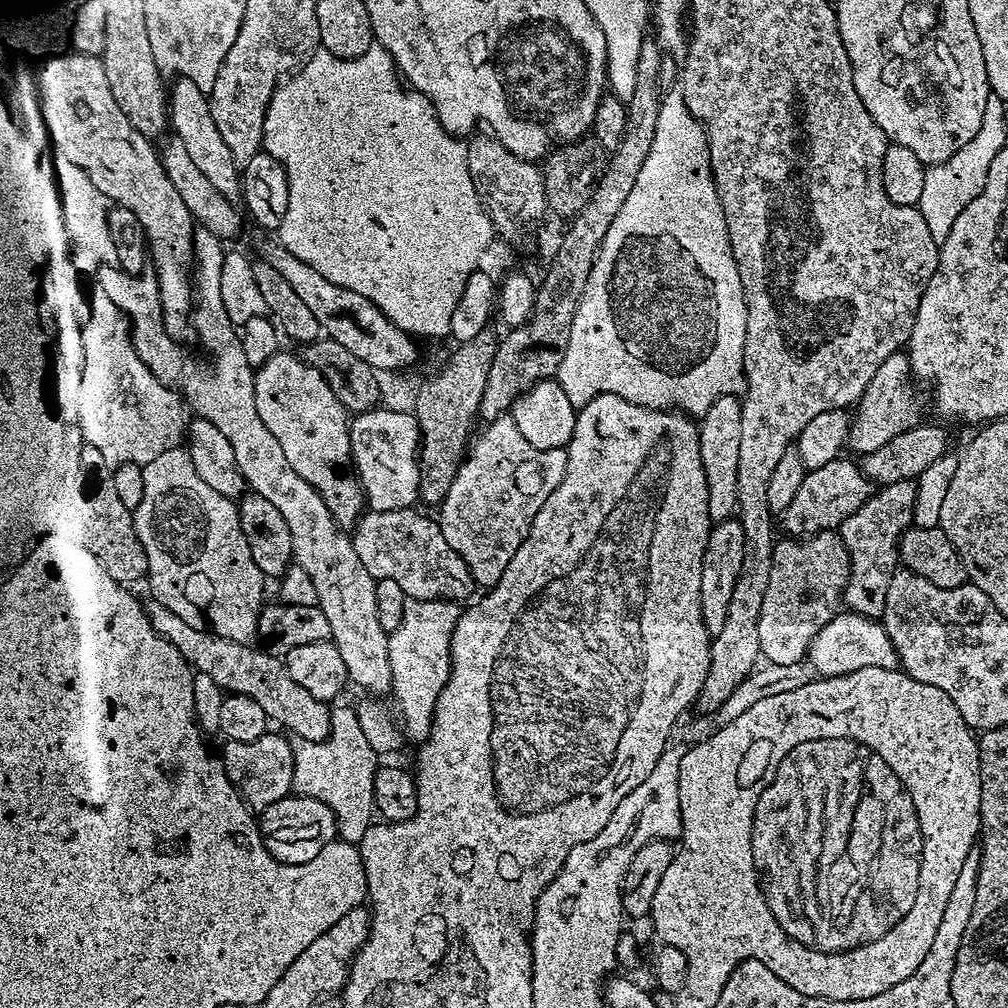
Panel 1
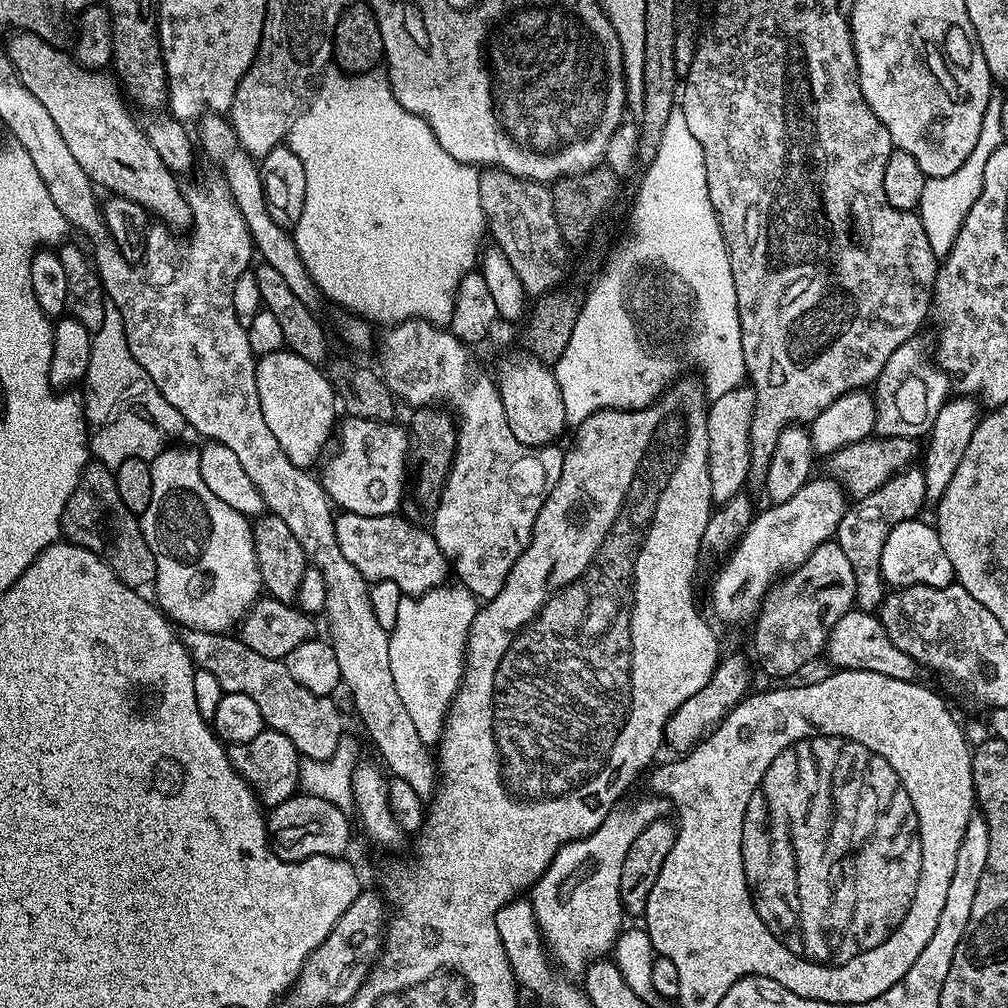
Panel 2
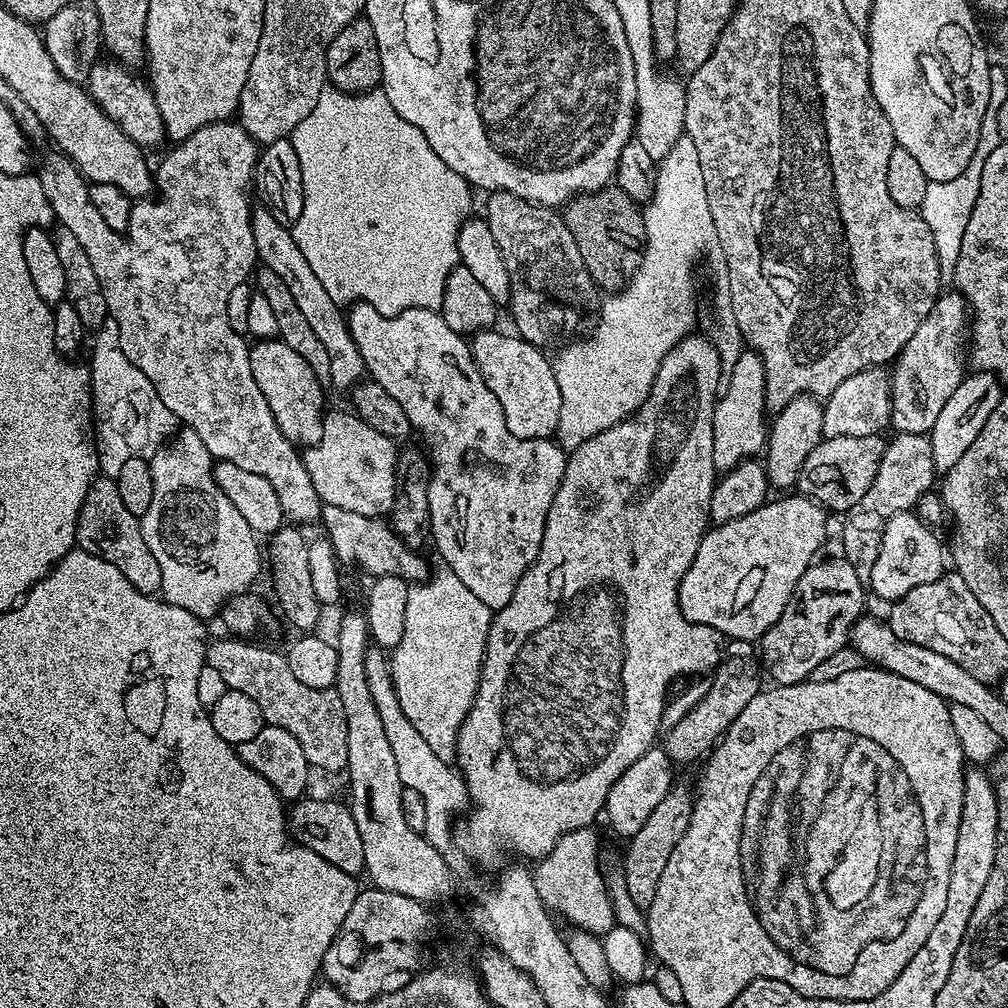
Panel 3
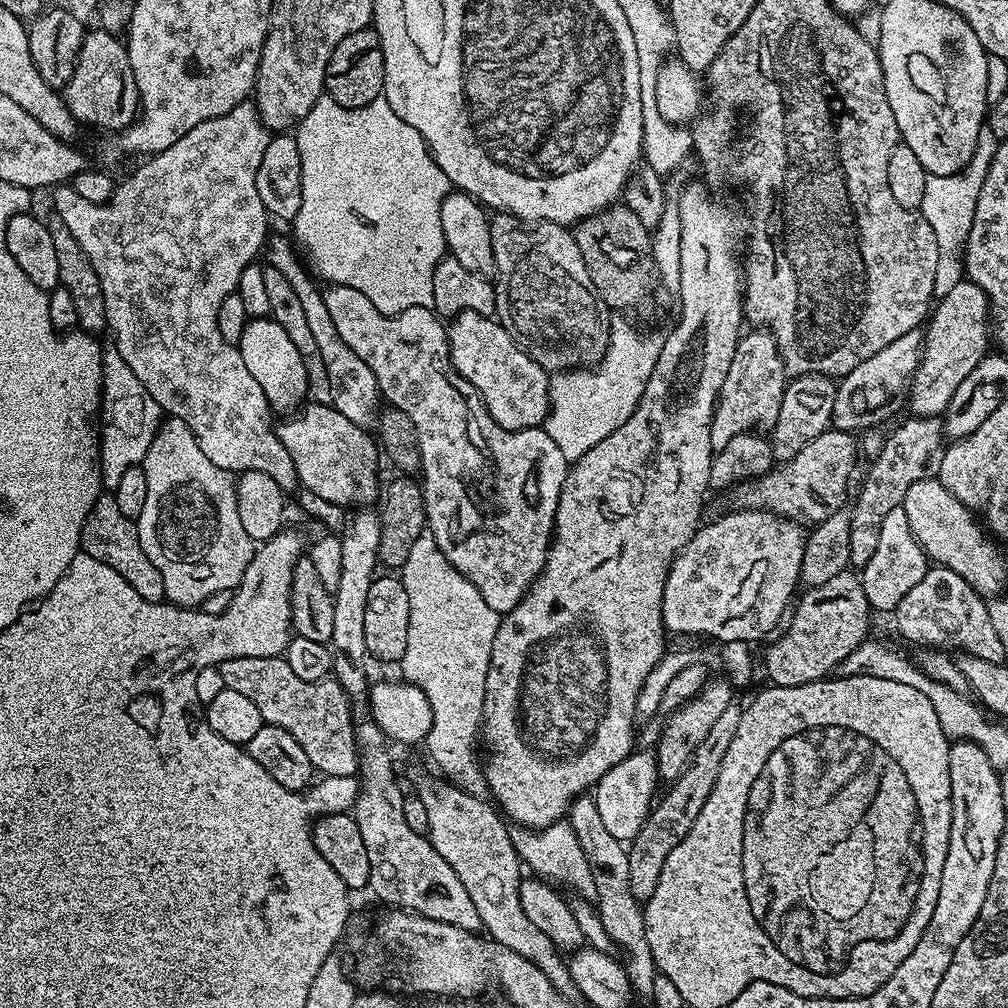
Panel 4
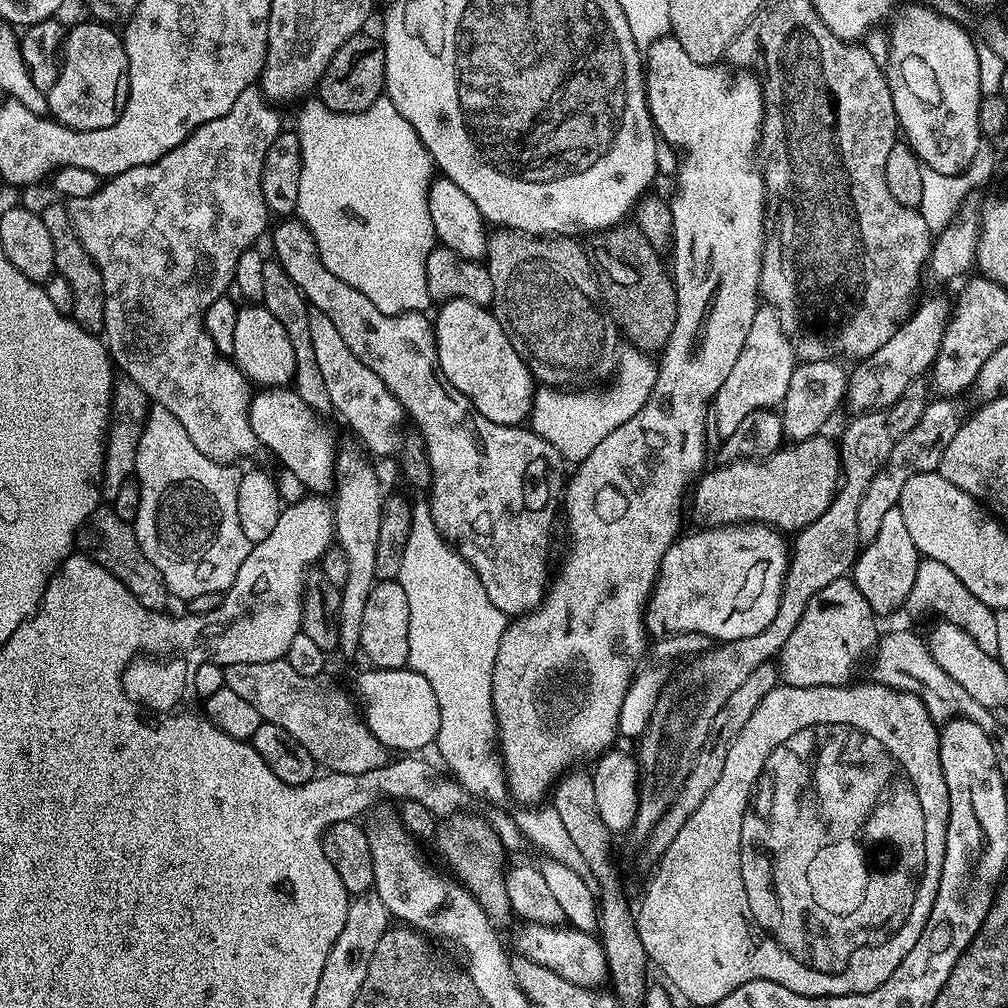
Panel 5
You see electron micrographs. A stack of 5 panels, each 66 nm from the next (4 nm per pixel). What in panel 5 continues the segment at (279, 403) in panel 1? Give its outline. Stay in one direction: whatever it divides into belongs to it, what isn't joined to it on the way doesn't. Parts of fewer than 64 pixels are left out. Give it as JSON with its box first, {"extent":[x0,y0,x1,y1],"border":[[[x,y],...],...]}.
{"extent":[230,302,295,386],"border":[[[252,302],[240,308],[238,322],[234,326],[234,346],[230,356],[249,381],[257,385],[260,383],[260,386],[288,386],[295,381],[294,346],[290,346],[290,338],[286,338],[282,322],[278,322],[278,318],[274,318],[274,314],[270,314],[270,310],[259,303]]]}

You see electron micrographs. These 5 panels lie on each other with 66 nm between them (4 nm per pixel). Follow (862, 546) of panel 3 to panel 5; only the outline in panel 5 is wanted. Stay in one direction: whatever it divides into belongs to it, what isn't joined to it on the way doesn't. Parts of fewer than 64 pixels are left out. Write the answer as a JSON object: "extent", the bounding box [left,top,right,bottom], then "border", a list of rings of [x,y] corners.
{"extent":[858,398,962,542],"border":[[[952,398],[929,399],[922,410],[922,418],[918,418],[918,426],[914,426],[914,430],[910,430],[910,434],[906,434],[896,443],[888,463],[881,468],[878,474],[874,474],[874,482],[870,482],[870,486],[866,490],[866,498],[862,498],[862,506],[858,506],[858,538],[862,542],[870,541],[878,534],[878,526],[882,526],[882,518],[886,514],[886,510],[897,507],[902,486],[905,485],[908,478],[916,472],[934,472],[939,469],[942,454],[946,450],[946,446],[950,446],[950,438],[954,438],[954,434],[958,434],[962,423],[960,408],[956,403],[957,401]]]}

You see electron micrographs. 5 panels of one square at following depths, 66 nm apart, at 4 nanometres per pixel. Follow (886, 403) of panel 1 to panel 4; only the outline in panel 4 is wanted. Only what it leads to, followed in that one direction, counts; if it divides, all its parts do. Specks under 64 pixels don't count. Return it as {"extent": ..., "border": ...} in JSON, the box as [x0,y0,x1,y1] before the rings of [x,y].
{"extent":[906,279,990,417],"border":[[[962,279],[958,286],[950,290],[950,294],[939,297],[938,303],[931,309],[926,320],[926,327],[923,329],[924,347],[920,357],[920,364],[916,373],[912,376],[912,383],[908,386],[906,397],[907,407],[912,407],[911,415],[917,416],[938,416],[943,417],[948,408],[950,398],[954,398],[954,390],[958,390],[959,384],[964,381],[978,366],[983,356],[989,355],[988,340],[990,344],[990,305],[986,294],[970,279]]]}

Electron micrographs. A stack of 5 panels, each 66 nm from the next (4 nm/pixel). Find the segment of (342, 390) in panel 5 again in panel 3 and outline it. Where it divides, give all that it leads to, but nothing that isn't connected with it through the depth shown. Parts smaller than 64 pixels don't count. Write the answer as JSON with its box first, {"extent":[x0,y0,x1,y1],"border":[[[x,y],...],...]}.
{"extent":[252,206,366,390],"border":[[[256,206],[252,210],[252,233],[257,261],[263,267],[274,270],[274,274],[278,274],[282,282],[286,282],[290,295],[305,316],[310,330],[314,330],[314,335],[320,339],[322,347],[326,349],[326,354],[330,357],[331,387],[345,388],[345,390],[355,388],[366,376],[362,354],[350,334],[341,305],[336,304],[334,298],[330,298],[330,294],[326,294],[326,286],[322,286],[314,270],[310,270],[310,262],[306,262],[302,250],[298,250],[298,242],[294,242],[291,227],[278,222],[278,218],[274,218],[274,214],[270,214],[268,208]]]}

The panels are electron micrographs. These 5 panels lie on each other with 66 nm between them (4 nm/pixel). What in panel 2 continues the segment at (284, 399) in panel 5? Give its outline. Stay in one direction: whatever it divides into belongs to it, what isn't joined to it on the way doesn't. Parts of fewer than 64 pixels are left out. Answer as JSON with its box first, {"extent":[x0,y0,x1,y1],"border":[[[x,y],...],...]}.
{"extent":[318,416,409,516],"border":[[[348,416],[345,421],[338,428],[336,453],[323,461],[324,473],[318,476],[325,494],[337,509],[346,512],[364,516],[399,513],[406,500],[409,433],[405,429],[403,432],[396,422],[357,416]]]}

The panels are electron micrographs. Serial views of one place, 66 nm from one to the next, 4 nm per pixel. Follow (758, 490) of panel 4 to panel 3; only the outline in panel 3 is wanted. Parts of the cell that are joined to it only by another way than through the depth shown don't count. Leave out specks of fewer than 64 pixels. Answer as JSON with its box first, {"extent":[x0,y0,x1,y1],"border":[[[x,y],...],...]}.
{"extent":[795,435,885,514],"border":[[[883,435],[821,439],[820,444],[810,450],[806,462],[802,462],[800,477],[795,482],[799,495],[815,500],[829,513],[847,514],[859,502],[862,494],[870,490],[870,482],[874,482],[874,474],[884,457],[885,443]]]}

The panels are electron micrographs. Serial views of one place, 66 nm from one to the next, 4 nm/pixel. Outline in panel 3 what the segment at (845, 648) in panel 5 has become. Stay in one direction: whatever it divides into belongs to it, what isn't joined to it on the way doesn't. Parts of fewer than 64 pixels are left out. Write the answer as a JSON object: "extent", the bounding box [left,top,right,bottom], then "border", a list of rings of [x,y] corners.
{"extent":[758,558,866,685],"border":[[[843,558],[822,560],[813,562],[806,574],[798,578],[798,586],[794,589],[783,614],[758,640],[758,656],[762,661],[763,671],[767,675],[769,672],[776,679],[773,681],[777,685],[805,683],[814,666],[821,665],[826,658],[849,643],[852,627],[865,611],[866,584],[858,578],[856,568]]]}

